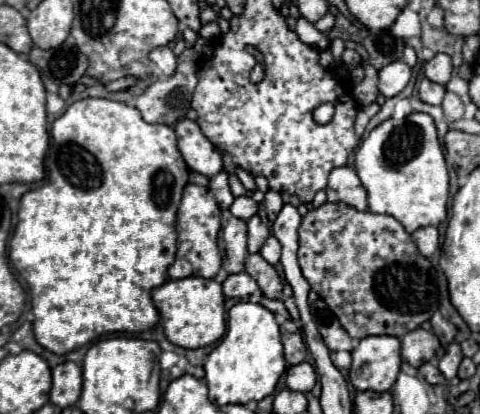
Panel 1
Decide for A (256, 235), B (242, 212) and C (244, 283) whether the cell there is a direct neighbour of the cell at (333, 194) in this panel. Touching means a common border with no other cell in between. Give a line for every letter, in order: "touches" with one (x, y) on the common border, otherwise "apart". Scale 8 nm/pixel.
A: apart
B: apart
C: apart

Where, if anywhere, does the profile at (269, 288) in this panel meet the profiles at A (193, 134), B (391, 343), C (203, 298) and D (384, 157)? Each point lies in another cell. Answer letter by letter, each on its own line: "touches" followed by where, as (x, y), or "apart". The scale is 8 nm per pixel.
A: apart
B: apart
C: apart
D: apart

